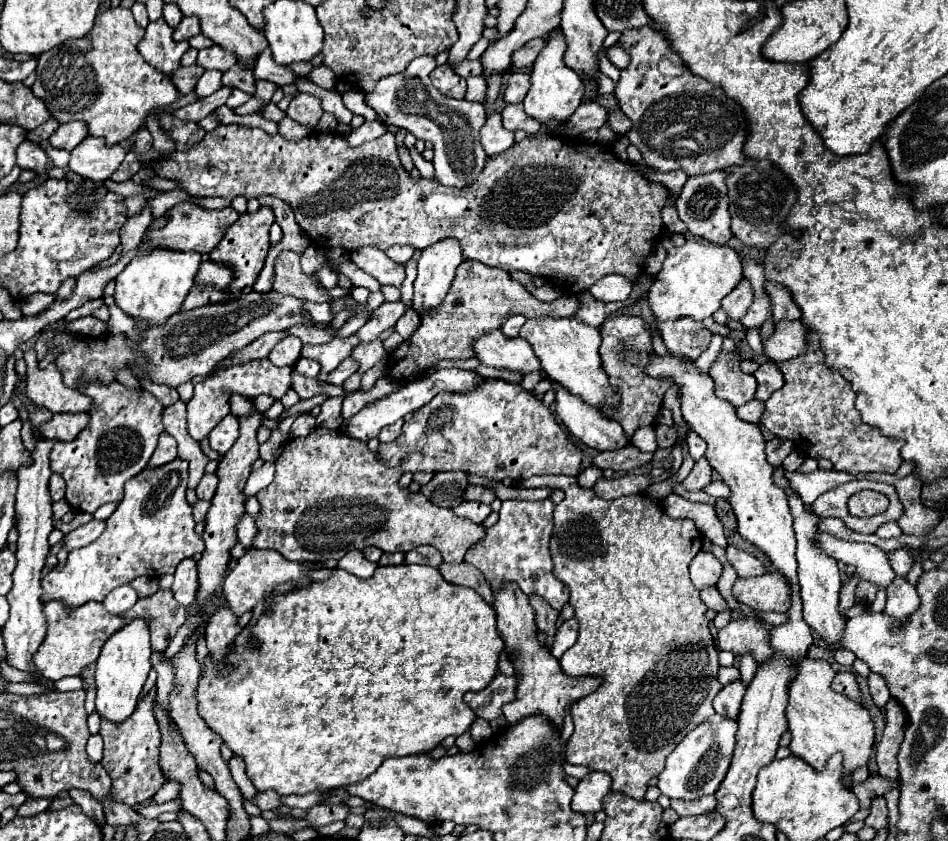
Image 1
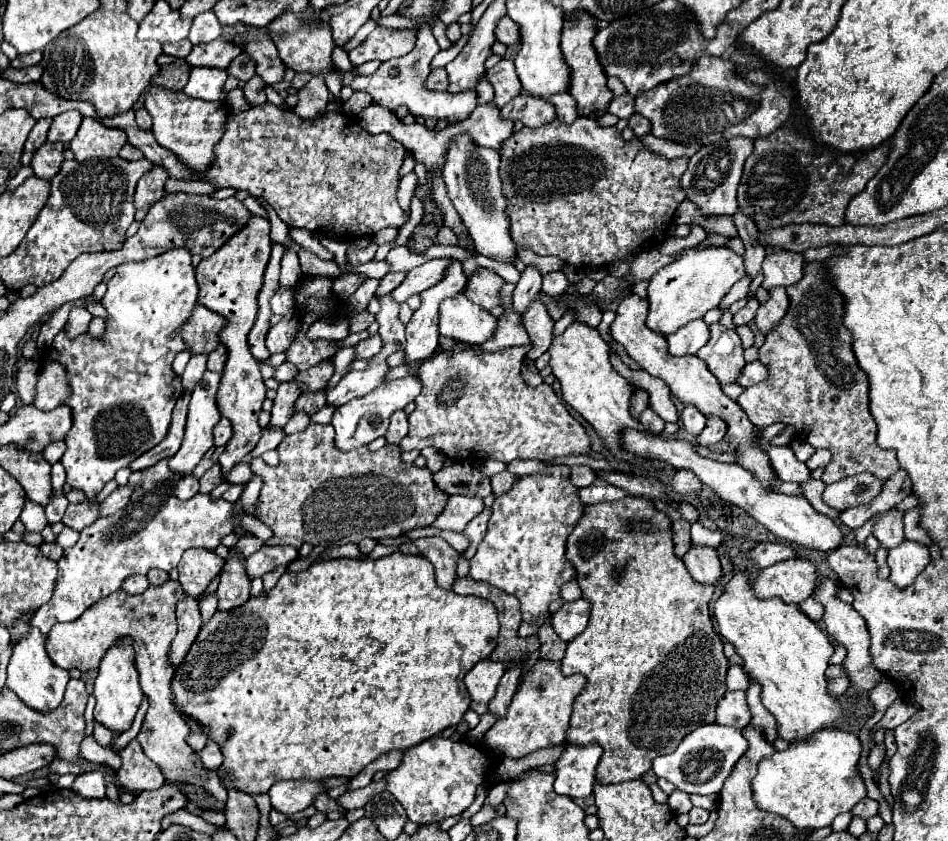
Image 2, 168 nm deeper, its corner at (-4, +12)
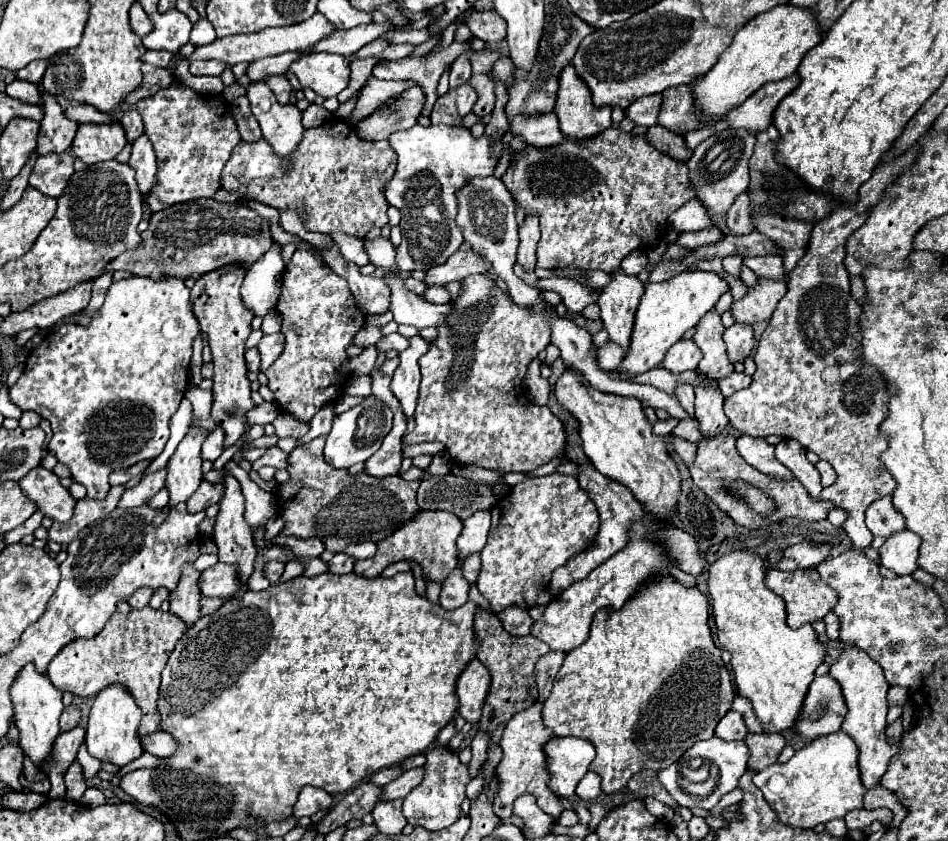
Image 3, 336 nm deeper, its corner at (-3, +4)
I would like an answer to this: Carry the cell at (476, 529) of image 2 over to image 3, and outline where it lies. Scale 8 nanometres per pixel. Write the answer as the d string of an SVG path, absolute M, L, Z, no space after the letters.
M479 553L470 555L462 564L462 573L469 583L477 580L481 568L481 558Z

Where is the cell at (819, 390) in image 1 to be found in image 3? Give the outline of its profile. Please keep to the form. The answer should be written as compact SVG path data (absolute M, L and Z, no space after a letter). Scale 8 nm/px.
M917 142L915 148L909 148L907 152L903 152L903 156L897 156L887 164L879 164L873 176L859 188L859 200L855 204L839 206L831 216L819 220L813 226L809 250L799 260L797 268L789 274L787 294L779 300L757 344L757 372L753 374L753 382L749 384L749 388L739 390L725 400L725 416L729 418L729 424L741 434L753 438L767 438L769 434L793 438L805 450L815 452L821 460L827 460L835 468L837 482L829 488L823 488L821 500L833 502L847 512L843 530L853 540L853 546L859 552L865 552L865 548L873 540L873 534L865 526L865 510L873 500L877 500L879 496L887 496L895 490L895 478L891 476L891 472L887 472L887 468L883 468L883 462L879 460L879 456L887 448L887 440L881 434L881 422L887 418L887 400L891 398L891 392L887 388L887 382L883 380L883 374L863 360L859 328L861 306L849 294L849 274L843 266L845 242L859 226L865 224L871 208L875 208L875 204L883 198L887 184L903 174L915 162L919 152L921 144Z

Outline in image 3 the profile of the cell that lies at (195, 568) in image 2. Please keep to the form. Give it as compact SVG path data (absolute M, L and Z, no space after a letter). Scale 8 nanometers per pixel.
M217 562L213 568L207 568L201 572L199 586L203 596L219 596L225 600L241 588L239 570L231 564Z

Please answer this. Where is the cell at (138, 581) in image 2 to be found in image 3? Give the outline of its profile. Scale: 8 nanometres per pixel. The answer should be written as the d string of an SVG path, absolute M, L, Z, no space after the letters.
M139 588L139 590L129 598L129 604L131 604L133 608L143 608L143 606L149 604L151 596L153 596L153 590L151 590L151 588Z

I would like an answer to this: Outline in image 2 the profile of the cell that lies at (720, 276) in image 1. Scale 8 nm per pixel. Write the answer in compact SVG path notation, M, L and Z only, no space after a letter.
M684 248L682 254L672 260L672 264L664 266L648 282L648 328L668 336L688 322L702 318L708 310L720 304L732 284L740 278L744 278L742 256L738 256L732 248Z

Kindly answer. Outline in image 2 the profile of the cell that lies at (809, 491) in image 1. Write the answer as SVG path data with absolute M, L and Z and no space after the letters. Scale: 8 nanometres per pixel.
M760 438L760 446L768 452L770 464L772 464L772 468L780 480L800 484L800 482L812 478L810 468L804 462L800 462L788 446L770 446L762 438Z

